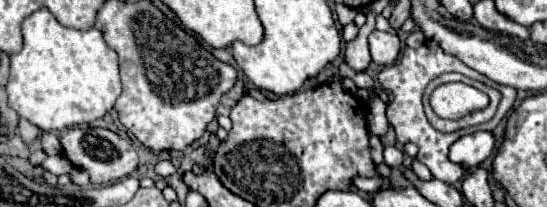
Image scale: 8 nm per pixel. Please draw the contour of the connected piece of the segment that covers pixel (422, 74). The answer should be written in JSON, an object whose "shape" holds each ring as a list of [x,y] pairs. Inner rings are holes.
{"shape":[[[426,41],[426,43],[420,45],[418,49],[406,47],[398,63],[386,65],[386,67],[380,71],[378,81],[380,81],[380,85],[382,85],[386,91],[392,93],[392,103],[390,103],[388,109],[386,109],[386,117],[388,117],[390,125],[394,127],[398,141],[400,141],[402,145],[404,145],[406,141],[418,145],[420,151],[418,151],[416,157],[430,169],[432,177],[434,177],[434,179],[440,179],[440,181],[444,181],[444,183],[450,183],[450,185],[456,183],[456,181],[460,181],[460,179],[466,175],[466,171],[464,171],[460,165],[456,165],[456,163],[448,163],[448,147],[450,147],[456,139],[460,139],[460,137],[464,137],[464,135],[470,135],[470,133],[474,133],[474,131],[492,131],[492,129],[502,121],[502,117],[506,117],[506,113],[514,107],[517,99],[517,90],[514,89],[514,87],[500,87],[498,83],[492,83],[490,79],[484,79],[484,75],[480,75],[478,71],[466,67],[462,61],[446,55],[446,53],[440,49],[440,45],[438,45],[438,43],[432,43],[432,41]],[[448,71],[462,73],[462,75],[466,75],[466,77],[470,77],[470,79],[480,79],[482,83],[486,83],[486,85],[490,85],[490,87],[494,87],[494,89],[498,89],[498,91],[502,93],[500,107],[498,107],[496,115],[494,115],[488,123],[482,123],[482,125],[476,125],[476,127],[468,127],[468,129],[460,129],[460,131],[456,131],[456,133],[440,133],[440,131],[436,131],[436,129],[428,123],[428,119],[426,119],[426,115],[424,115],[424,107],[422,107],[422,93],[424,93],[426,85],[428,85],[434,77],[438,77],[438,75],[442,75],[442,73],[448,73]]]}

